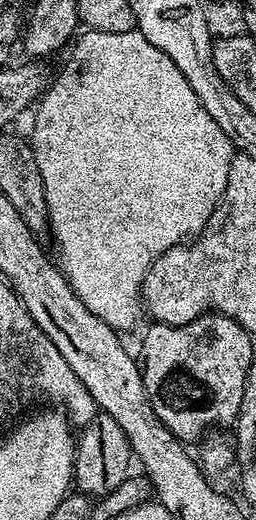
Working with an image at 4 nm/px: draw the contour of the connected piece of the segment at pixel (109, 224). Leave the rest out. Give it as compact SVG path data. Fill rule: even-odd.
M86 30L77 37L69 52L70 57L67 58L62 73L53 77L50 87L42 93L33 109L34 129L28 133L28 141L34 149L36 166L39 167L40 177L44 182L49 216L48 232L54 235L54 248L58 251L56 265L59 271L66 276L80 302L84 302L84 306L88 306L88 310L92 310L96 318L103 320L112 329L123 330L122 328L130 328L137 322L138 312L140 316L142 283L152 262L169 248L175 248L177 244L197 236L206 224L206 219L214 213L226 189L228 166L236 149L224 134L224 130L220 130L220 126L212 122L212 114L208 114L208 110L200 106L200 98L192 94L192 86L188 86L184 74L176 70L176 62L172 62L168 54L152 46L152 42L148 42L148 38L144 38L137 30L124 34Z

